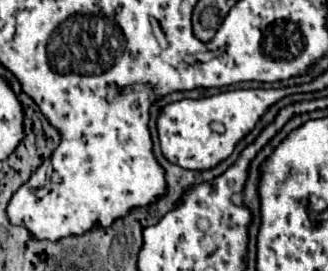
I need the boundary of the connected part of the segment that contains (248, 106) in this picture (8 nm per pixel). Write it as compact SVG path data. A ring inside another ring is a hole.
M303 85L287 89L249 89L249 91L235 89L207 99L197 99L197 101L183 99L179 103L171 103L165 107L157 123L163 155L171 163L177 163L183 169L193 169L193 171L213 169L235 151L235 145L247 133L255 129L255 125L269 111L271 105L293 93L305 93ZM213 123L221 123L225 127L225 133L213 131Z

